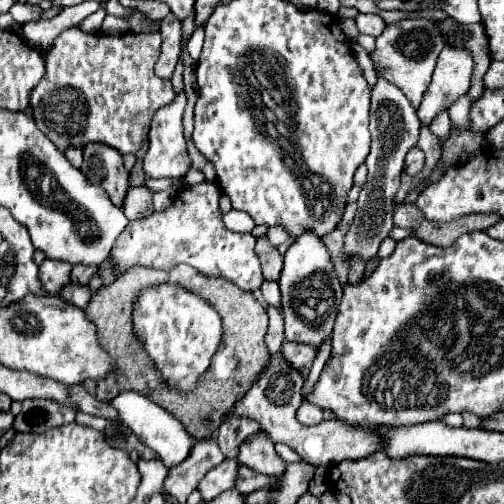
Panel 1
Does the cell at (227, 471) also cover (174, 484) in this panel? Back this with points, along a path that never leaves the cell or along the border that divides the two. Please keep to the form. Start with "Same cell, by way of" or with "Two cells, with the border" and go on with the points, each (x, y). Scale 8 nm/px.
Two cells, with the border (197, 490), (201, 479), (206, 477), (206, 474), (211, 469), (220, 465), (224, 459)

